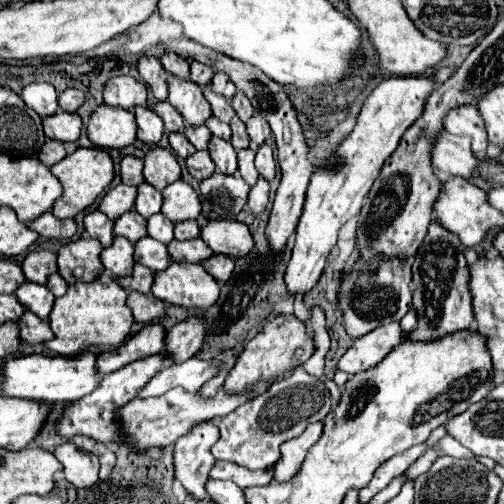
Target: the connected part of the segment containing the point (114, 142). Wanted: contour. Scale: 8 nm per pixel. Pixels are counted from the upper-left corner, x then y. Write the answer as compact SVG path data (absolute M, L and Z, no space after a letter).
M100 105L88 123L88 137L94 145L104 147L104 149L124 149L128 145L134 143L136 139L136 119L132 111L120 111L120 107L108 107L108 105Z

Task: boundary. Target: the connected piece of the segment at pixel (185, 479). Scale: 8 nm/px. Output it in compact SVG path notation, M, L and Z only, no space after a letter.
M212 421L196 423L174 445L174 477L184 489L198 499L208 499L204 483L212 469L214 457L210 447L218 441L218 427Z

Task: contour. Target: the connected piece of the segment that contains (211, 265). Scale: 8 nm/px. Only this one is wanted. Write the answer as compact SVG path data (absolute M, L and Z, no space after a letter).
M214 255L214 259L208 259L208 263L202 263L202 267L216 279L216 281L230 281L234 275L234 259L228 255Z

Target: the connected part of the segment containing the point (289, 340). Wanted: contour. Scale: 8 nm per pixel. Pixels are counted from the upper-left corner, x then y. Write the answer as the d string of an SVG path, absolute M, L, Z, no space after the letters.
M278 315L274 321L266 323L266 327L252 339L246 341L244 351L240 353L234 369L224 381L224 391L230 395L244 395L258 381L272 381L276 377L288 375L304 361L308 361L314 353L314 339L306 335L306 325L298 321L294 315Z

